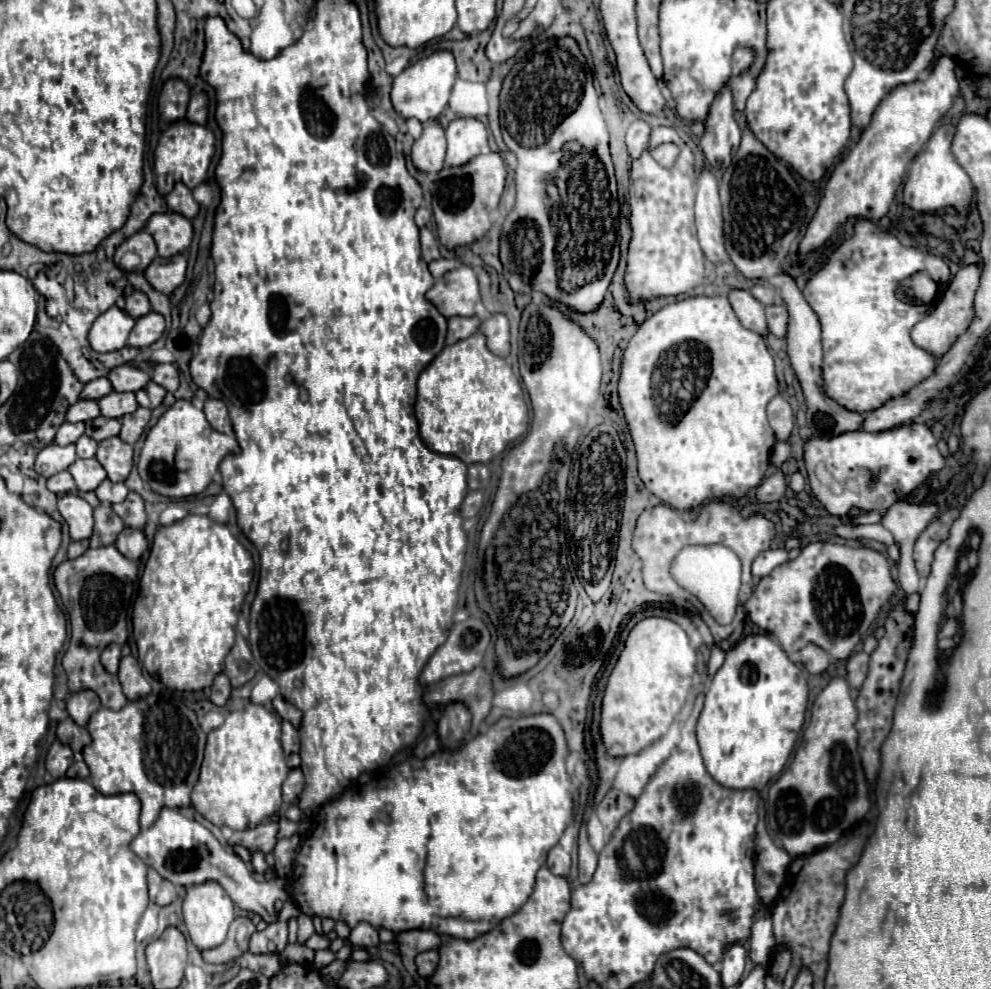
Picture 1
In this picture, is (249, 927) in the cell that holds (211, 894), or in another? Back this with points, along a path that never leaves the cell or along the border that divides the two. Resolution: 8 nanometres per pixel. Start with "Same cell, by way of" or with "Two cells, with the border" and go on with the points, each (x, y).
Two cells, with the border (202, 951), (210, 950), (211, 948), (216, 948), (226, 940), (230, 925), (233, 923), (233, 920), (237, 917), (238, 914)

